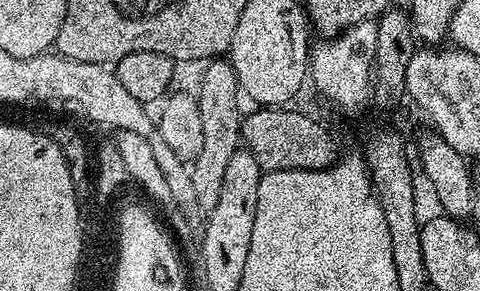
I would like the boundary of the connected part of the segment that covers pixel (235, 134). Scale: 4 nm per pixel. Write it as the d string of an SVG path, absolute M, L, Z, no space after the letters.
M213 58L203 65L204 73L200 76L200 92L196 96L198 110L202 110L202 151L198 158L190 161L190 179L194 184L197 198L196 208L211 210L218 206L222 190L222 177L226 175L226 165L236 152L241 151L240 112L241 93L238 91L236 75L231 63L224 58Z

